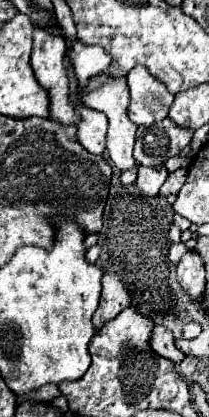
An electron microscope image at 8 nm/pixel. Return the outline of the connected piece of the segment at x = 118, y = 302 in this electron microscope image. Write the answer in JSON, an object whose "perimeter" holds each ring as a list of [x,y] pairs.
{"perimeter":[[[104,273],[100,305],[94,313],[94,327],[100,329],[106,321],[114,319],[122,309],[130,305],[130,289],[124,285],[118,273]]]}

